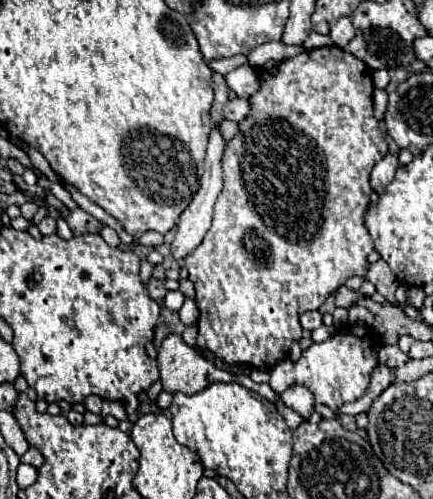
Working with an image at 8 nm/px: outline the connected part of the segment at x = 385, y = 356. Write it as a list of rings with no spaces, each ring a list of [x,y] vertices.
[[[382,346],[382,350],[378,352],[378,358],[380,358],[380,364],[388,366],[390,370],[398,368],[409,360],[404,352],[400,352],[398,346]]]

